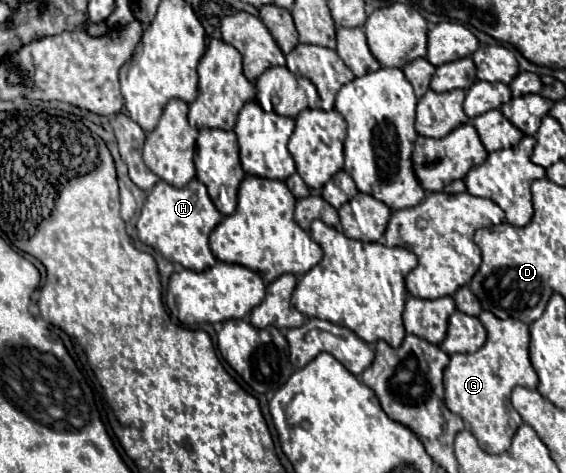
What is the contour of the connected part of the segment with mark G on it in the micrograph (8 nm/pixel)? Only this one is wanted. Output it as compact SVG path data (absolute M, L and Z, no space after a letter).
M482 312L478 318L488 332L488 340L474 354L450 356L450 364L444 370L446 406L454 414L458 414L466 424L470 424L470 432L476 436L482 450L486 450L488 454L502 454L510 448L512 436L522 426L522 418L512 408L510 392L516 386L538 386L538 376L528 356L530 328L528 324L514 318L494 318L494 314L490 312Z

